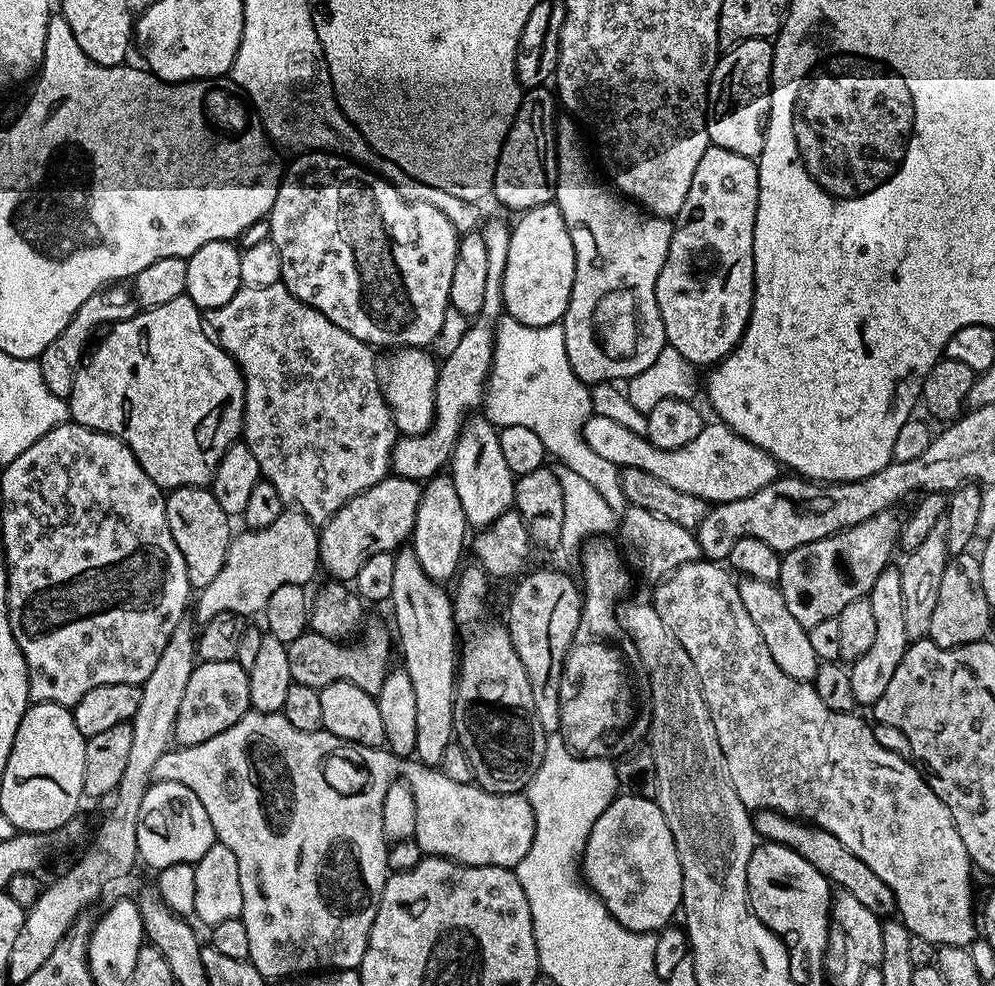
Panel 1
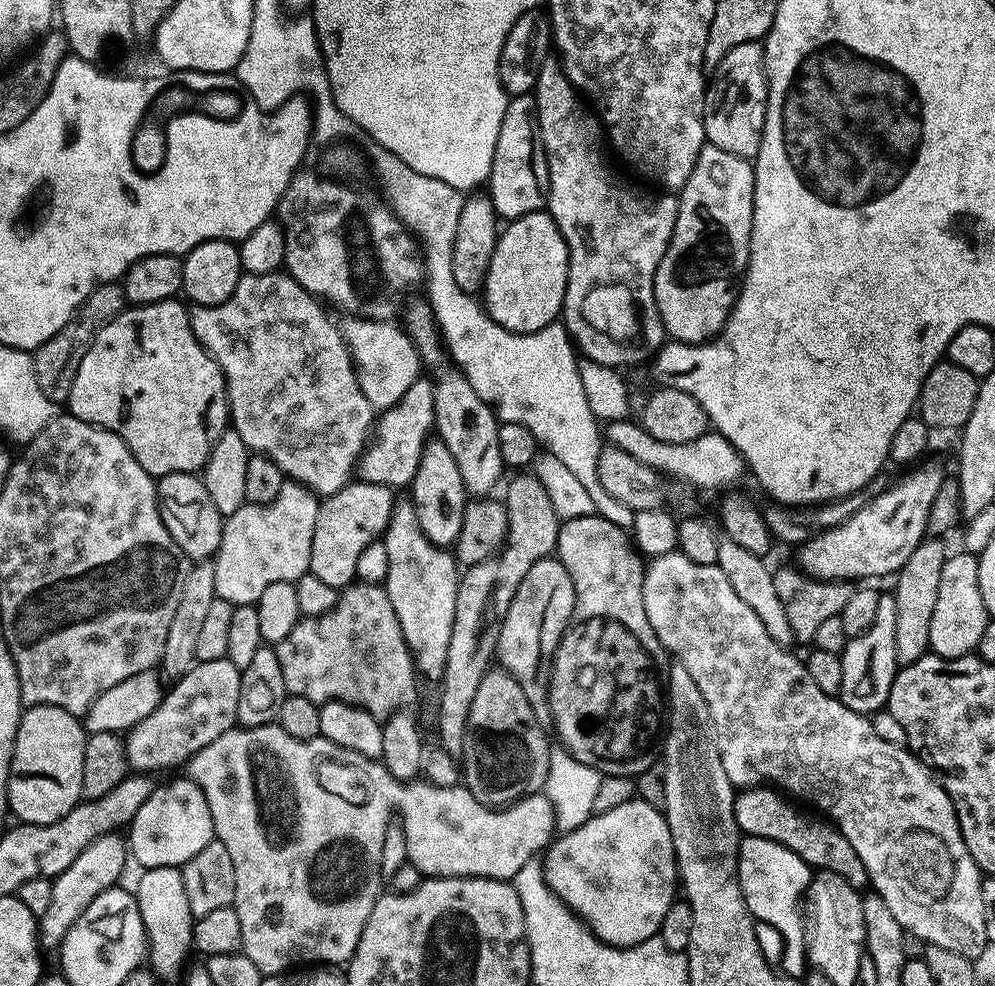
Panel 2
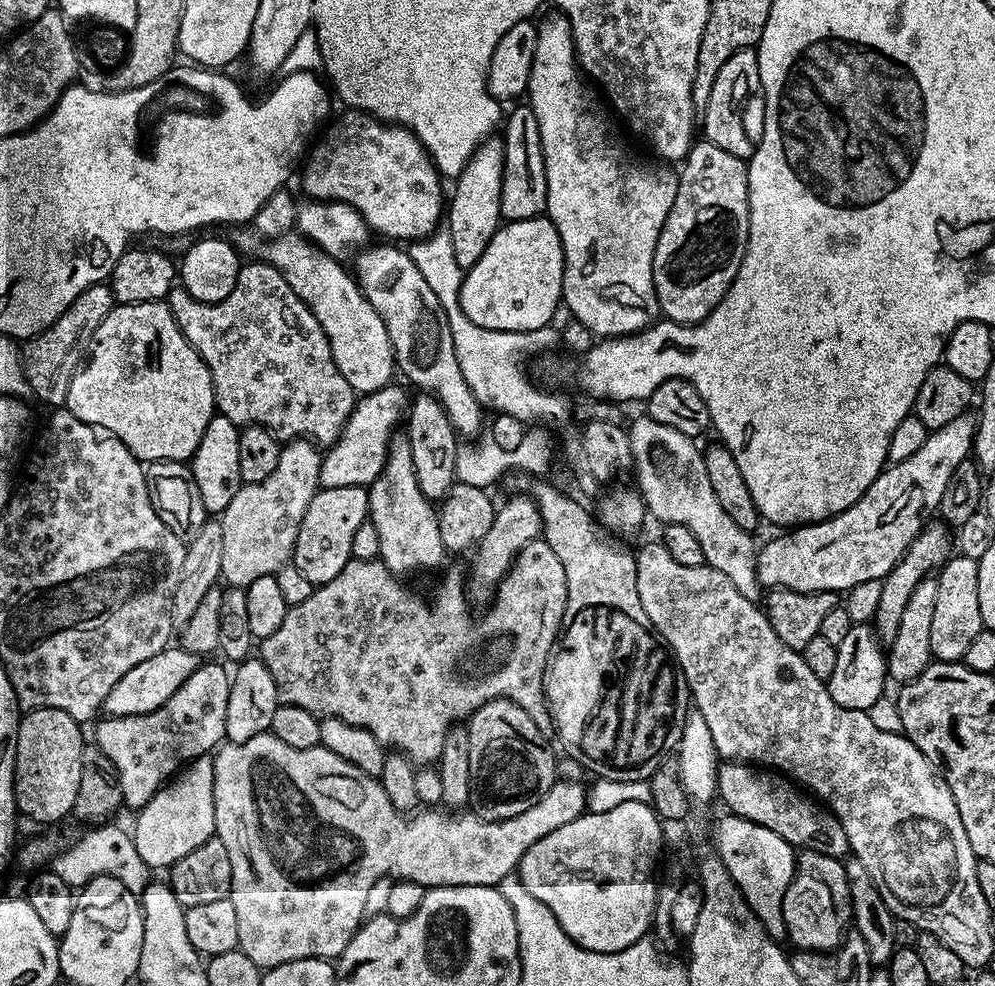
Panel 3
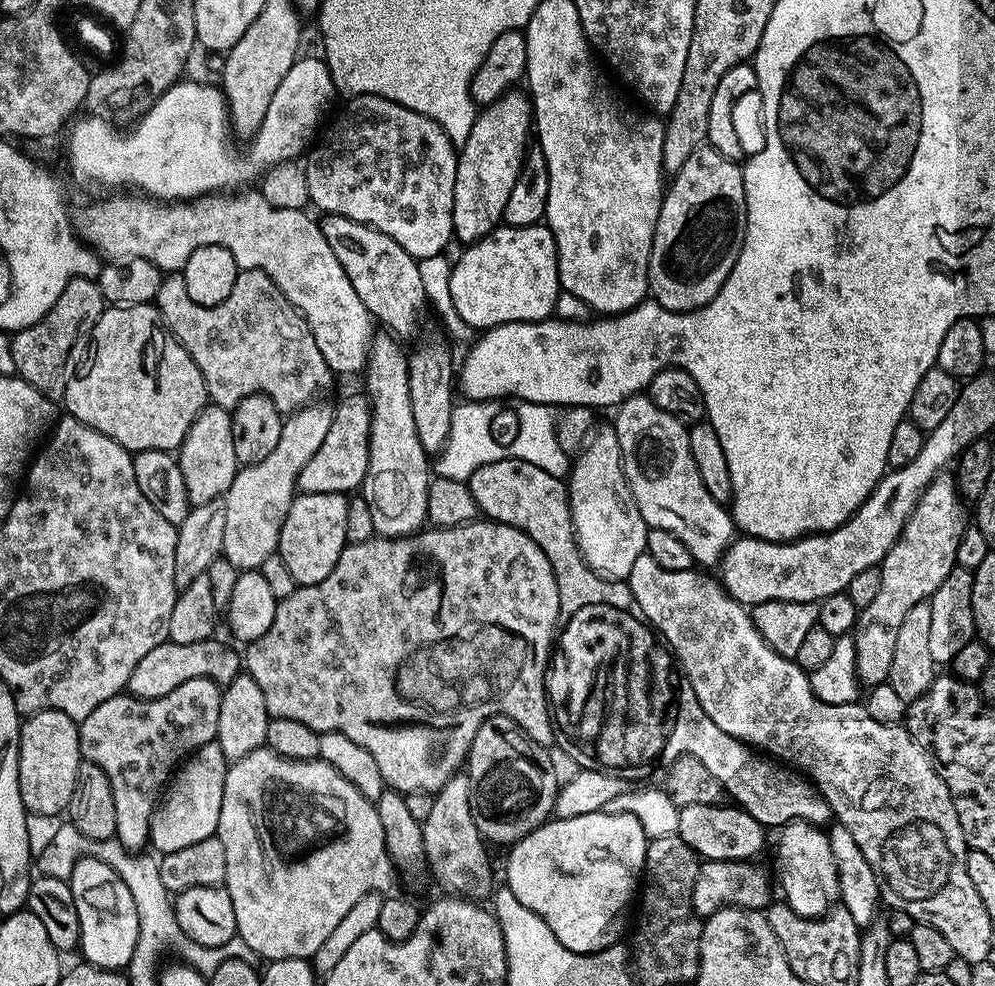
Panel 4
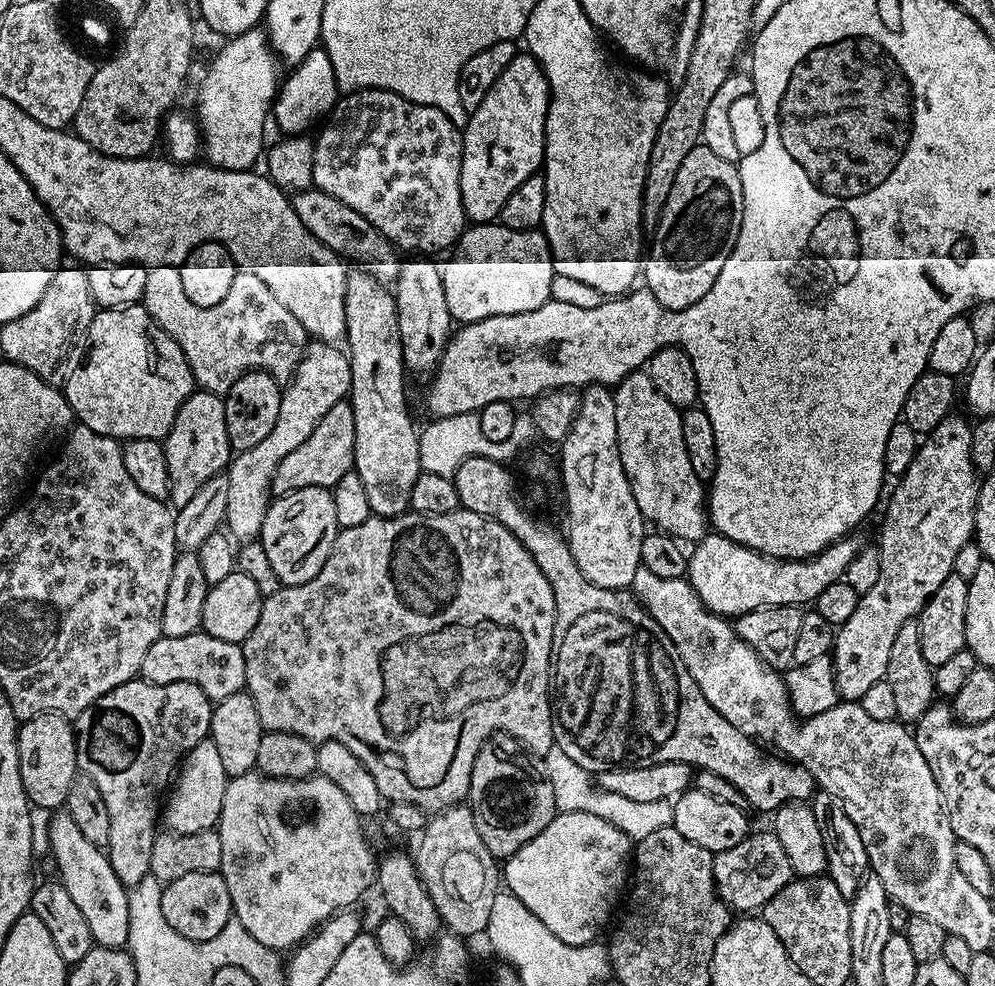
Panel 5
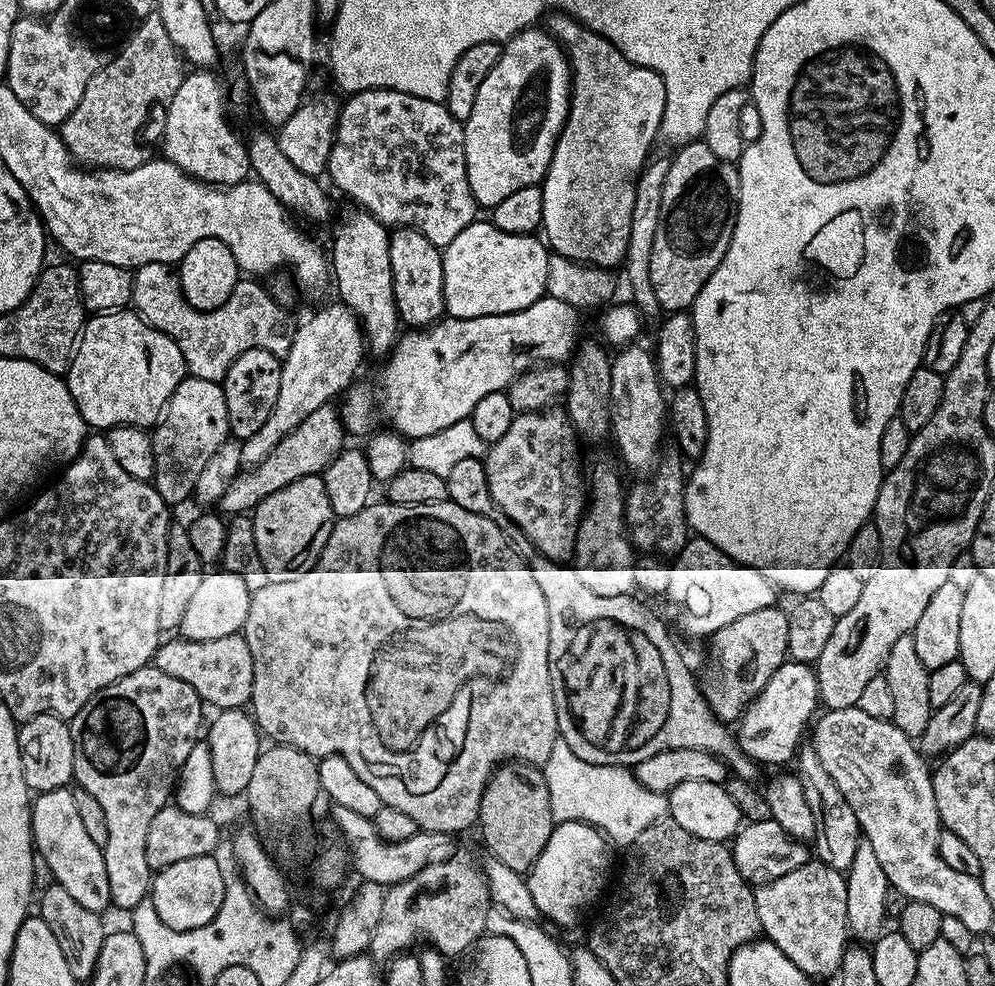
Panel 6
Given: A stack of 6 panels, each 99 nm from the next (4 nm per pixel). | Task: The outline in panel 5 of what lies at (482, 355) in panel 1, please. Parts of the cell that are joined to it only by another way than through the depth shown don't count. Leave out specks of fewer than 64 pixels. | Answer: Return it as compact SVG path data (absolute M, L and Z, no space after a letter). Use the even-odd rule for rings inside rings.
M347 399L340 400L330 411L326 418L318 422L314 428L314 434L298 446L298 450L292 450L282 458L278 464L278 470L274 472L272 479L271 495L273 497L285 496L294 490L306 490L306 486L322 486L333 489L336 483L347 472L354 468L354 410Z

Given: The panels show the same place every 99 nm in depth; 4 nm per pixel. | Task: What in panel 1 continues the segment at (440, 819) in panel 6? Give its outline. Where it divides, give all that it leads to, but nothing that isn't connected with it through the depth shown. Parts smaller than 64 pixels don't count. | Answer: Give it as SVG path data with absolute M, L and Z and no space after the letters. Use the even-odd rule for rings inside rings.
M552 568L531 572L512 592L506 627L532 683L538 722L546 734L556 734L560 730L560 679L564 673L564 659L578 630L582 592L577 581L575 584L564 572L555 572ZM370 620L359 629L358 635L351 642L331 640L311 630L294 638L294 642L288 645L292 683L321 689L330 686L330 682L341 680L354 682L354 686L362 686L362 690L373 694L380 692L393 663L394 636L389 625L387 628L380 620Z

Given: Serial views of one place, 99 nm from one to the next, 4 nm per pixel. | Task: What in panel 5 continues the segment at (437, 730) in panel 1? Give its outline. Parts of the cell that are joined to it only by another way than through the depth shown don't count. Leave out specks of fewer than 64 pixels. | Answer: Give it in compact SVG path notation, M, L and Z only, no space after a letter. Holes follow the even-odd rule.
M366 270L349 271L346 282L346 355L350 362L352 390L350 403L354 410L354 471L362 478L366 498L374 516L400 516L410 508L410 490L418 482L420 455L418 424L412 421L408 409L408 396L404 393L406 369L402 358L402 337L398 335L398 310L396 297L385 285L376 280Z

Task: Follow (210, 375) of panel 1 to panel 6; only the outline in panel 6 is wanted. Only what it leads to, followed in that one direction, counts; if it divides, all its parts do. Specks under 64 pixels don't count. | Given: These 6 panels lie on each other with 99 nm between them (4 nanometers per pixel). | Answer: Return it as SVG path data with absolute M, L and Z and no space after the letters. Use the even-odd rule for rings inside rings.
M135 311L102 312L84 321L80 344L66 373L66 383L85 425L92 430L107 430L118 426L151 429L164 414L168 399L184 380L186 369L182 350L166 334L150 326Z

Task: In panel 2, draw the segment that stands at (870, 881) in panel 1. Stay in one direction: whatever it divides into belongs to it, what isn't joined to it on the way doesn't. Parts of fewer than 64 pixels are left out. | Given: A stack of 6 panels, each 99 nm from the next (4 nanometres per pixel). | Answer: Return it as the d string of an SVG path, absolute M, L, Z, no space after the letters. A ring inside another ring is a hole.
M748 786L737 791L732 801L732 809L741 833L778 842L786 846L786 850L798 854L798 858L802 858L813 869L837 872L839 876L846 878L846 882L850 882L853 888L863 889L863 884L869 883L868 872L862 866L862 858L858 858L858 850L850 846L850 842L841 834L835 823L819 815L807 816L806 813L799 812L794 805L787 804L783 798L785 799L772 786Z

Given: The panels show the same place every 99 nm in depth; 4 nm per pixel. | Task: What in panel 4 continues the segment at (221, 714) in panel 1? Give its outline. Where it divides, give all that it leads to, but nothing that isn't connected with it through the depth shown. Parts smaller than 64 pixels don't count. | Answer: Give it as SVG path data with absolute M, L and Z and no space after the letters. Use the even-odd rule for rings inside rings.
M190 678L190 682L182 682L182 686L170 690L170 694L162 694L162 698L139 700L131 694L115 696L102 702L94 714L79 721L81 757L102 766L102 770L106 770L106 778L110 778L110 790L114 790L114 810L118 817L115 839L123 848L139 853L149 847L152 816L177 767L202 746L215 741L221 691L221 685L210 678Z

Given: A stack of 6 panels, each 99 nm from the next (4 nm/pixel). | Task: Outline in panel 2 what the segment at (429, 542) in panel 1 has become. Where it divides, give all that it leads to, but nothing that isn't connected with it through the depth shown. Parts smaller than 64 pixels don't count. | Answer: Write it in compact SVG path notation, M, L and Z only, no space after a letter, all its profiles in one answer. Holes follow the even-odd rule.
M439 438L429 439L425 444L410 491L412 491L410 499L416 506L418 522L426 538L441 546L455 545L458 530L462 526L466 493L462 474L458 474L458 462L454 462L454 454L450 454L449 447L445 446Z

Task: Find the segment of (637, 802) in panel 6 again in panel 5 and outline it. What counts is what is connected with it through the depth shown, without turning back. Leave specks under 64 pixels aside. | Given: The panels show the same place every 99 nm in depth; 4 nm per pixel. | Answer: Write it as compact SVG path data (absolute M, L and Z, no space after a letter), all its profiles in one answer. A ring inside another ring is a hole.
M555 746L542 759L546 774L550 778L550 786L554 786L554 802L560 812L585 812L598 818L606 818L610 826L618 826L618 830L622 830L622 834L629 836L633 842L646 838L646 834L654 834L654 830L662 830L672 824L672 804L669 801L634 802L630 798L622 798L622 794L608 792L600 787L593 773L578 766L574 758L566 755L566 750Z

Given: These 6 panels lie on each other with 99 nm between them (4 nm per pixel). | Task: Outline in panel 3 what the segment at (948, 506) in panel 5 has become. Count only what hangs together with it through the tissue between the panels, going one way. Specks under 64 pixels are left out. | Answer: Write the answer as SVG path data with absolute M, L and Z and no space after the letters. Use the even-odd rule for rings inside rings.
M929 522L924 529L914 538L914 542L906 550L906 554L890 570L890 574L884 577L882 586L882 599L878 601L878 610L874 621L876 639L881 645L887 646L894 642L898 635L898 625L906 611L906 602L910 602L910 594L914 594L918 582L929 579L937 570L944 567L948 557L954 552L954 536L949 525L943 522Z

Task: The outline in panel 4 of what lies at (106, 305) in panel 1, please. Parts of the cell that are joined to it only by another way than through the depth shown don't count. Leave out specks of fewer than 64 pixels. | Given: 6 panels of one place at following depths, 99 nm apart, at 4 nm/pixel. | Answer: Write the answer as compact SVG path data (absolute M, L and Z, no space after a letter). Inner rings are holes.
M79 276L71 280L66 290L58 294L58 302L50 306L42 319L19 329L11 337L15 375L53 402L63 401L68 383L85 363L92 342L92 331L105 307L104 295L95 279Z

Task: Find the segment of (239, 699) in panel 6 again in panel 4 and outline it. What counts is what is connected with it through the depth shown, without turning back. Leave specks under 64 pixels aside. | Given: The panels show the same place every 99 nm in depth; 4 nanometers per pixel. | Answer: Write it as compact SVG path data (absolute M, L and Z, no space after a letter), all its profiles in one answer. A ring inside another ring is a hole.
M213 638L202 642L168 640L154 646L154 650L150 650L150 654L146 654L146 658L134 666L127 691L139 700L153 700L162 698L162 694L170 694L170 690L182 686L182 682L190 682L190 678L210 678L221 686L234 682L234 678L242 672L242 656L239 651L236 653L231 648L231 643L228 644L223 644L219 638Z

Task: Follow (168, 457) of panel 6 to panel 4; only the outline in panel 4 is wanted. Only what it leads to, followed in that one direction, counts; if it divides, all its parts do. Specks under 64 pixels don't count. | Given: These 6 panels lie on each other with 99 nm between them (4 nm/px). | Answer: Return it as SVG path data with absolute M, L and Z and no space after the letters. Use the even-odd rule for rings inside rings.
M209 403L194 418L186 438L180 443L178 459L182 478L186 478L186 494L189 505L214 502L224 497L230 490L238 471L234 458L234 430L232 429L232 414L227 408Z

